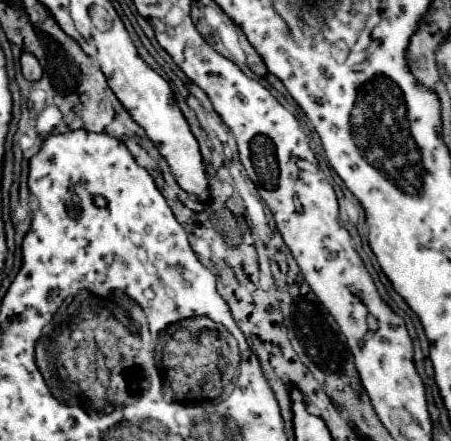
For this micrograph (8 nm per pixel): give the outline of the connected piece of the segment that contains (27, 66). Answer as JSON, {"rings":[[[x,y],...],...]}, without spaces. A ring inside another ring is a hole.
{"rings":[[[21,50],[19,64],[21,64],[21,72],[23,72],[25,80],[35,82],[35,80],[39,80],[39,78],[41,78],[41,74],[43,74],[41,64],[37,62],[37,58],[35,58],[33,54],[27,54],[27,50]]]}

